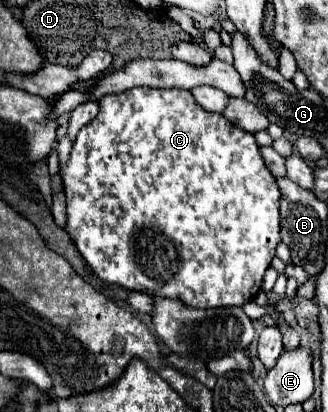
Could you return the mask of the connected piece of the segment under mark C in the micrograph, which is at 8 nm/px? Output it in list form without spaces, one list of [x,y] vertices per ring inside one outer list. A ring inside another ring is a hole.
[[[134,87],[118,95],[104,95],[100,101],[100,111],[84,129],[80,129],[70,161],[64,169],[64,191],[66,191],[66,213],[68,213],[68,235],[78,247],[80,255],[92,267],[92,271],[108,283],[120,287],[142,291],[152,297],[180,299],[190,307],[214,309],[214,307],[242,307],[252,301],[262,287],[264,271],[270,267],[276,245],[280,243],[280,191],[274,177],[266,169],[260,149],[252,133],[238,129],[226,121],[220,113],[204,111],[186,89],[152,89],[152,87]]]

